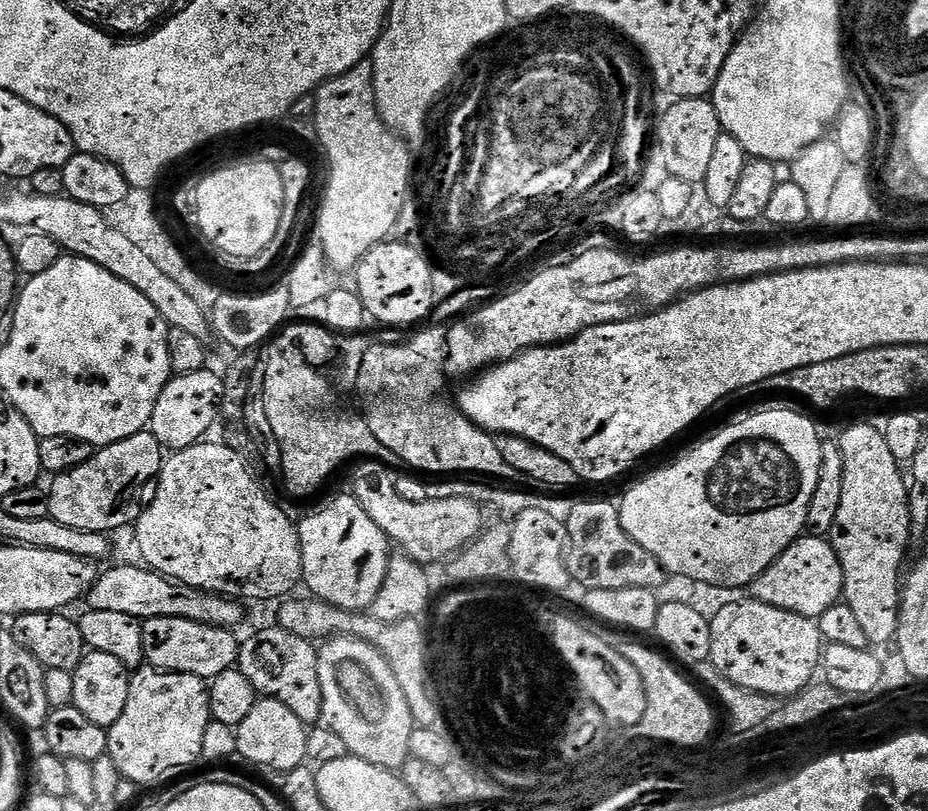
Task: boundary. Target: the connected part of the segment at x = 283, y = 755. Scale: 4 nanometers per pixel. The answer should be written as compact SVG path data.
M257 699L254 710L250 710L250 715L235 730L236 756L239 759L272 768L273 773L305 767L310 728L302 722L302 718L298 718L298 714L294 714L294 710L290 710L290 706L282 706L282 702L277 700Z

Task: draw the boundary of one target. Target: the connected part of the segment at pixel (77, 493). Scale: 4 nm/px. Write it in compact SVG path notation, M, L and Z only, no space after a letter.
M145 430L117 444L93 451L86 463L68 472L51 477L48 488L49 516L62 522L62 526L74 526L74 530L94 530L113 534L119 528L131 525L140 517L141 509L132 505L132 499L144 488L144 483L155 481L166 459L165 449Z

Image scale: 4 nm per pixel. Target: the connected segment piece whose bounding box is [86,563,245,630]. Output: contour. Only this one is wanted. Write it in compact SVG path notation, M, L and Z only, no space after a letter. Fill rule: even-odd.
M120 564L105 572L103 569L88 592L87 607L91 610L110 610L113 614L130 614L130 618L141 622L150 618L186 618L206 626L239 629L239 624L244 620L245 608L239 599L219 596L217 592L203 592L200 588L186 586L170 576L163 576L161 572L153 572L147 566L136 564Z

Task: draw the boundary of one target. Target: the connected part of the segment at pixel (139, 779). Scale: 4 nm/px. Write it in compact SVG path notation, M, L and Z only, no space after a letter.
M141 666L131 673L126 694L126 710L118 717L118 722L108 729L108 757L118 766L121 777L139 786L156 784L179 768L200 764L202 760L202 737L212 719L208 684L194 674L181 672L161 672L159 668Z

